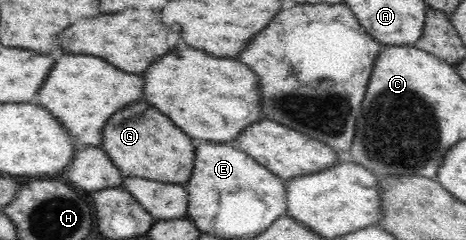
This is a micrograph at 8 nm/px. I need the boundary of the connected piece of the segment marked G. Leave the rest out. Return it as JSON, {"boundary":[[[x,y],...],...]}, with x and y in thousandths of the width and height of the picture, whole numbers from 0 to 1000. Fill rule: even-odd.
{"boundary":[[[309,408],[273,433],[227,496],[219,529],[219,600],[234,663],[264,733],[315,742],[339,758],[395,771],[416,700],[418,617],[425,588],[391,550],[354,475]]]}

